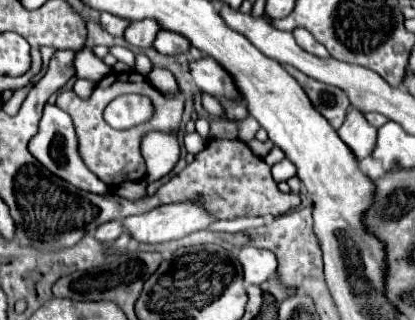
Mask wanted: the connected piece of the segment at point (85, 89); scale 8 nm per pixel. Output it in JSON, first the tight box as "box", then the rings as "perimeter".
{"box":[75,79,95,99],"perimeter":[[[77,79],[77,83],[75,83],[75,93],[77,93],[79,97],[87,99],[87,97],[93,93],[93,87],[95,87],[95,83],[89,81],[89,79]]]}

